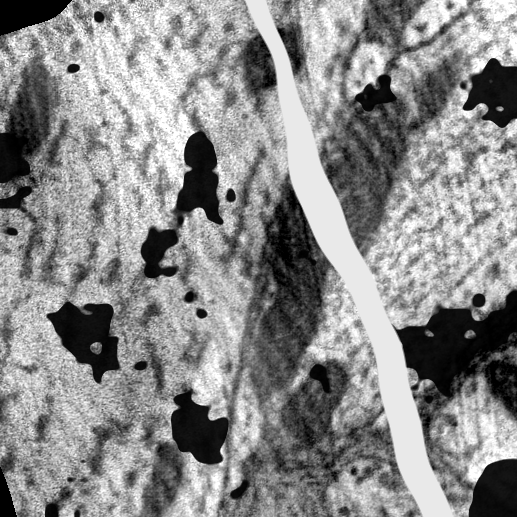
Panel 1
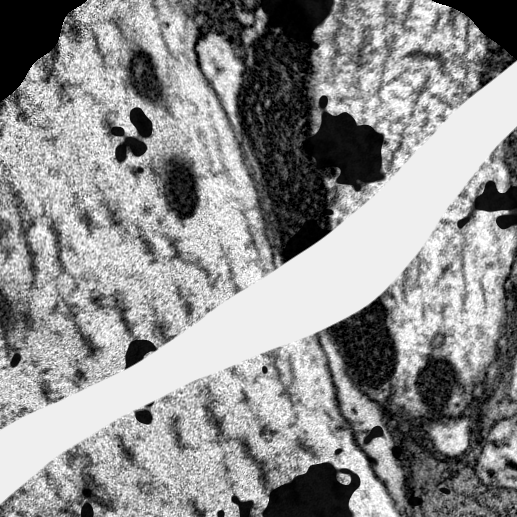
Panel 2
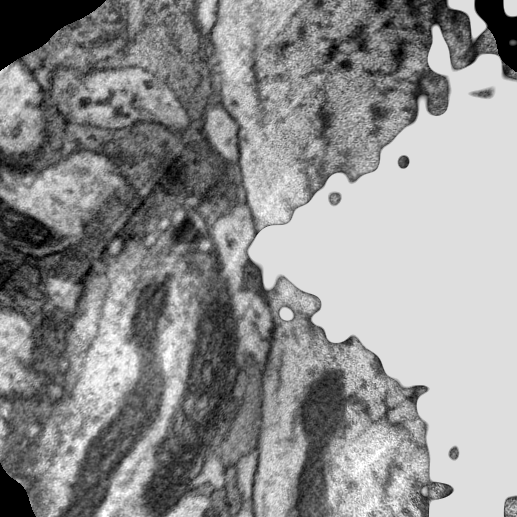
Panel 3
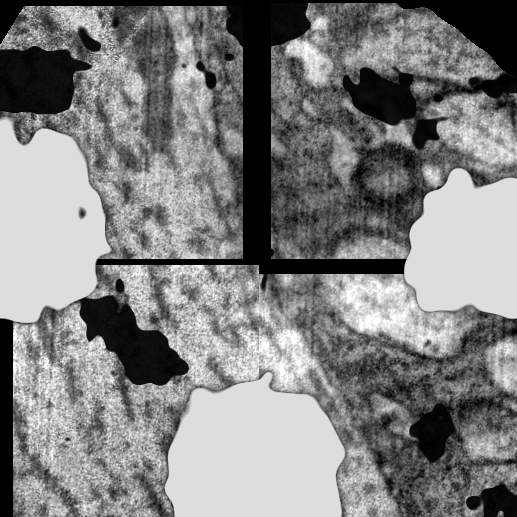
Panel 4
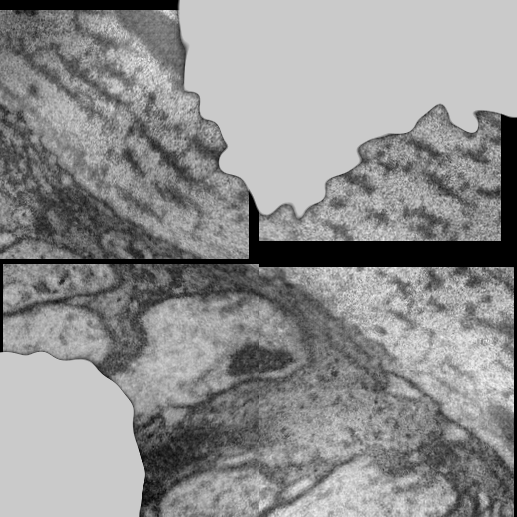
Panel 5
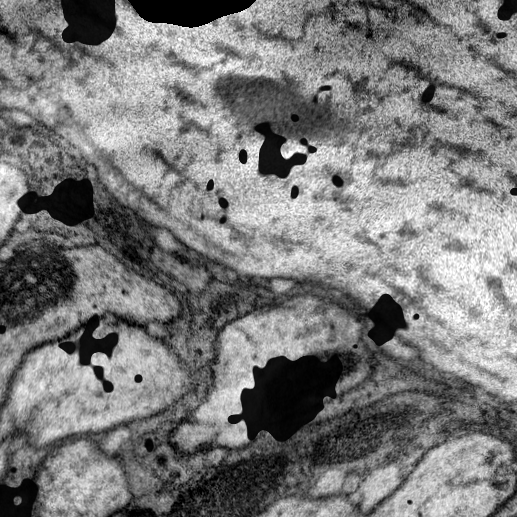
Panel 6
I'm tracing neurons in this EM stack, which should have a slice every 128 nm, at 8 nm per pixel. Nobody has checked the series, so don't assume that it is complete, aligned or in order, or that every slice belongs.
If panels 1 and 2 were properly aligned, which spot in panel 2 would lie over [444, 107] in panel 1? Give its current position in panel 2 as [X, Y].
[308, 72]

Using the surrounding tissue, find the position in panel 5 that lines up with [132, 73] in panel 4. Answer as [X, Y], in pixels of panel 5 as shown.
[507, 386]

